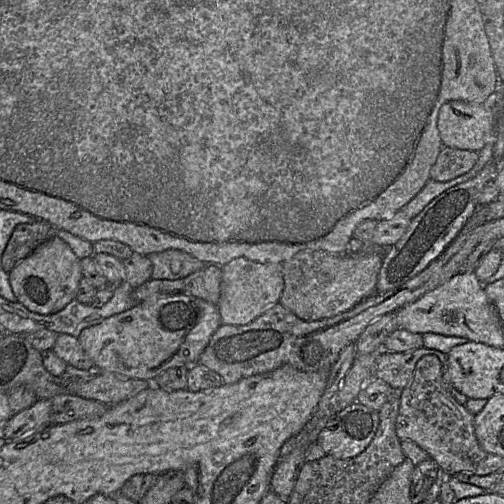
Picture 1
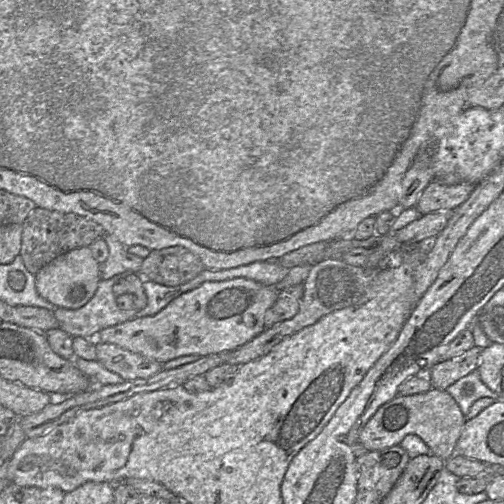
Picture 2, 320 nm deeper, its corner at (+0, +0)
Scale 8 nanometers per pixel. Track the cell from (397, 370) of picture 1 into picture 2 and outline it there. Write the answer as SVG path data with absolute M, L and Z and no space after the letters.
M472 348L434 365L427 373L432 388L446 390L459 379L477 370L479 356L484 348Z

